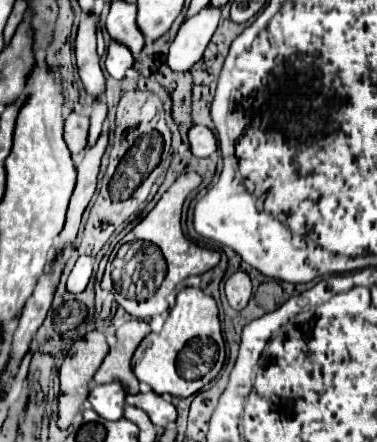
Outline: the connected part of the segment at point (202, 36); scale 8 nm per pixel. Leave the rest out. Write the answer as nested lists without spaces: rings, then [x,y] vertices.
[[[206,6],[198,16],[186,20],[180,26],[174,42],[170,44],[168,60],[172,72],[188,72],[204,54],[216,26],[220,20],[220,10]]]

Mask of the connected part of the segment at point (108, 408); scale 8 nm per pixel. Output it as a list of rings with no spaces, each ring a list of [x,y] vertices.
[[[118,382],[94,386],[88,394],[90,406],[104,420],[118,420],[124,416],[124,398],[124,388]]]

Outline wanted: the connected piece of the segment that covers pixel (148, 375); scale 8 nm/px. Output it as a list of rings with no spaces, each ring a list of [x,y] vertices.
[[[182,288],[176,296],[176,304],[170,310],[160,334],[144,338],[134,352],[134,374],[140,382],[148,384],[158,394],[172,394],[186,398],[204,388],[224,364],[224,340],[220,334],[218,306],[212,296],[200,288]]]

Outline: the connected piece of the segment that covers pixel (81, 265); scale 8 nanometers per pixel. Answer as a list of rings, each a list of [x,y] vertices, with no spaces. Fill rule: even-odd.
[[[80,256],[66,280],[66,290],[70,294],[78,294],[86,288],[88,280],[92,276],[92,258],[90,256]]]

